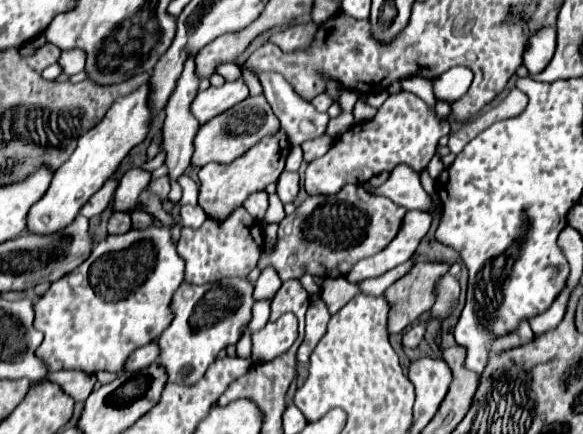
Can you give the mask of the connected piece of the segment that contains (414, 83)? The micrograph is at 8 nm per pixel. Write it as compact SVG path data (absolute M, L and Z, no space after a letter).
M413 75L411 78L403 79L401 84L404 90L414 93L434 109L436 98L433 93L431 80Z

